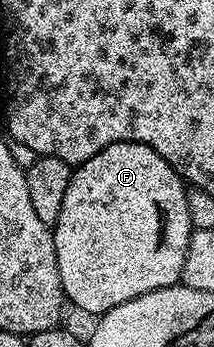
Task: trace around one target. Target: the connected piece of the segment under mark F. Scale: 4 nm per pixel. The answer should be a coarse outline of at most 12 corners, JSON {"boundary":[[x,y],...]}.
{"boundary":[[112,143],[52,227],[65,300],[101,315],[179,284],[178,172]]}

